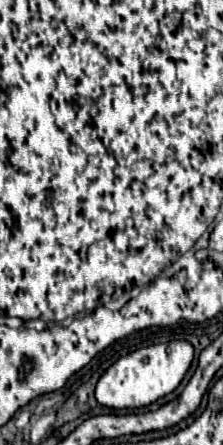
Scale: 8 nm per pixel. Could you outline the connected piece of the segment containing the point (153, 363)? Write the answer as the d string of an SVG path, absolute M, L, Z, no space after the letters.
M172 340L168 344L154 344L148 348L134 350L124 358L116 360L96 384L96 400L102 406L124 410L124 408L142 408L154 400L170 394L188 372L194 358L194 348L186 340Z

